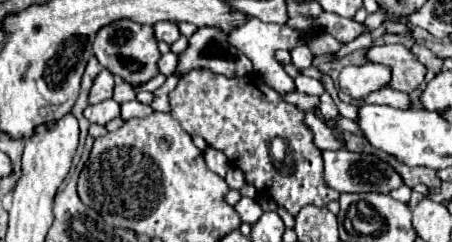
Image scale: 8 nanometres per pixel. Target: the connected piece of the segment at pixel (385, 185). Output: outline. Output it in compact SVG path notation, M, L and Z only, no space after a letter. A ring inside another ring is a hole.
M346 148L336 152L324 152L324 180L330 188L338 192L380 192L390 194L392 190L400 188L404 184L402 176L384 160L380 160L374 154L356 154L348 152Z

